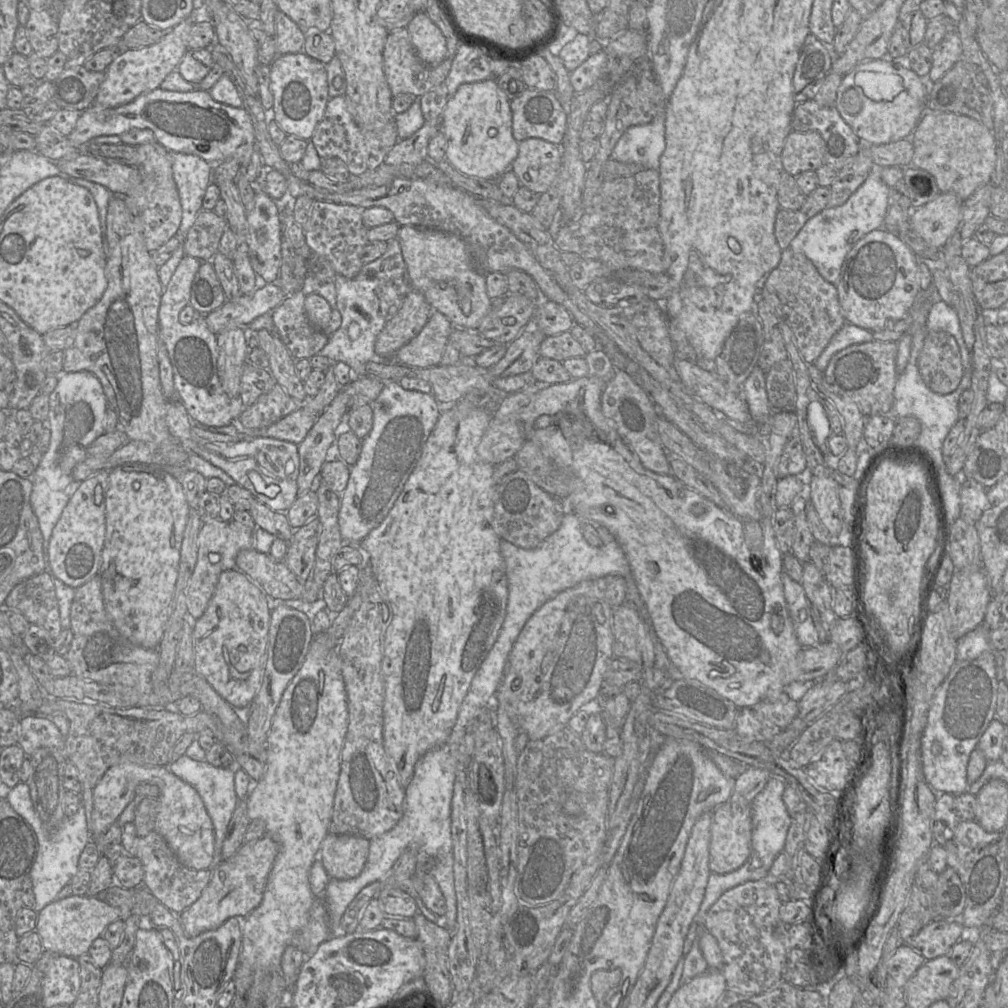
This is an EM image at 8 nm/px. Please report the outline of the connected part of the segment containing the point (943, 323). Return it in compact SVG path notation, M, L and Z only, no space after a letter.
M941 299L933 303L927 317L926 328L928 332L945 331L951 334L959 346L964 372L965 368L971 368L969 351L963 339L959 317L952 305Z

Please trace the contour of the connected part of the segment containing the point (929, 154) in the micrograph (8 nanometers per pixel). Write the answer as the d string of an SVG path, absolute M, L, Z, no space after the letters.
M926 110L910 136L914 155L912 165L932 174L940 192L953 192L965 201L980 186L992 182L996 164L993 132L967 115Z

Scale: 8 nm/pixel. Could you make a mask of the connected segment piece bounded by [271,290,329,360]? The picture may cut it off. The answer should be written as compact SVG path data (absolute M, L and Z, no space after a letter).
M302 290L297 291L271 312L277 335L295 360L318 355L329 340L309 322L304 308L305 298Z

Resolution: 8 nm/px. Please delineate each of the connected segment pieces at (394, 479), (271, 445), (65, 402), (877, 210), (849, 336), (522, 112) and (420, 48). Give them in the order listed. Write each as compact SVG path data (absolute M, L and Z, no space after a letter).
M399 381L386 382L371 406L372 430L362 439L360 457L350 467L350 478L341 494L340 533L344 541L350 544L359 544L385 519L415 469L442 413L442 406L432 393L405 390Z
M182 401L167 403L166 423L171 435L176 437L187 451L221 468L237 484L249 490L257 500L273 511L288 511L296 501L300 469L298 445L270 437L243 439L236 443L211 443L193 433L189 414Z
M89 371L61 373L57 386L49 395L46 427L49 427L51 432L50 445L32 476L33 488L30 496L30 503L43 536L45 564L52 531L81 483L74 480L73 469L88 457L87 448L91 443L105 433L108 407L108 400L99 379Z
M874 166L866 180L843 204L825 208L810 218L790 242L790 247L804 253L830 283L837 283L846 255L852 247L867 233L884 227L891 203L891 188L882 181L881 170L882 167Z
M845 322L841 329L831 338L828 345L814 361L813 365L823 372L832 356L837 352L850 345L869 342L872 340L874 340L874 338L871 331Z
M528 88L510 101L512 134L517 142L536 137L561 145L567 113L554 91Z
M425 11L416 12L407 26L417 56L427 65L438 65L449 57L446 38Z

